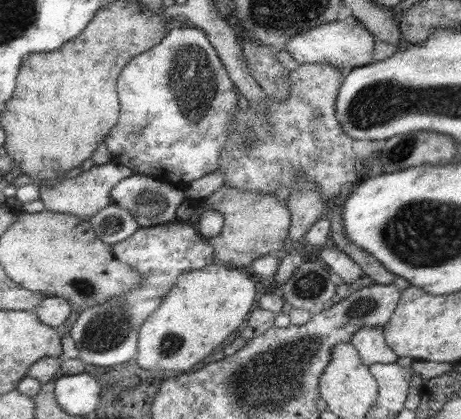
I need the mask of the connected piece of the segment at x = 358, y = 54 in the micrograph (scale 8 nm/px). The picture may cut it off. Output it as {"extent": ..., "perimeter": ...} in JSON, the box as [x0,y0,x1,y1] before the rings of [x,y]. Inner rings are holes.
{"extent":[286,16,375,72],"perimeter":[[[349,16],[346,19],[335,20],[323,25],[319,25],[309,31],[295,34],[287,43],[286,50],[291,54],[291,57],[299,63],[299,65],[308,63],[329,63],[335,64],[337,68],[341,68],[341,72],[348,72],[356,67],[373,63],[373,46],[375,36],[361,23],[360,19]]]}

